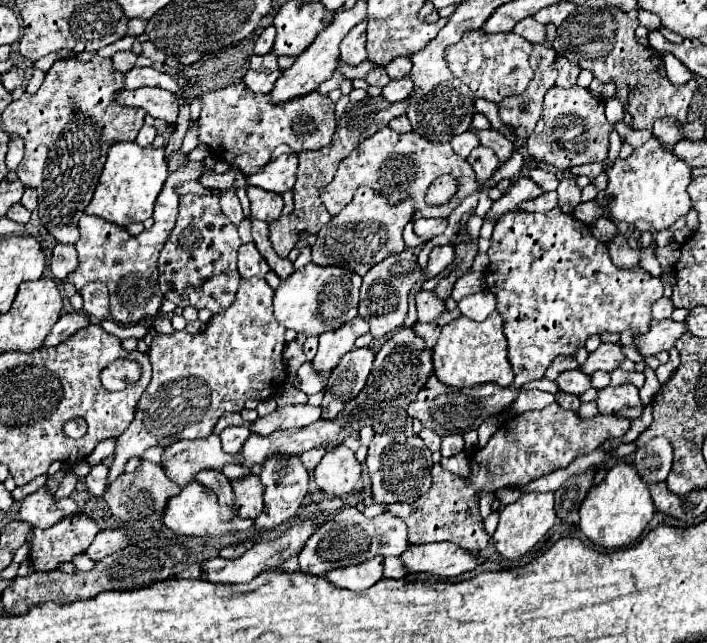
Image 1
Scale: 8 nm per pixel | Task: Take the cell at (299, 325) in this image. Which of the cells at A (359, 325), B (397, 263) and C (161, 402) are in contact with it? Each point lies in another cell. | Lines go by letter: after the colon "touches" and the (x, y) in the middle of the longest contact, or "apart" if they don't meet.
A: touches (340, 326)
B: touches (359, 294)
C: touches (273, 312)

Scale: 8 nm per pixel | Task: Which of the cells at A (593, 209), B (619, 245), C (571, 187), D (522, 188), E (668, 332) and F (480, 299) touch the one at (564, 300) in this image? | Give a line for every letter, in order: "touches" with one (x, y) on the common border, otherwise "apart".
A: touches (579, 220)
B: touches (615, 264)
C: touches (563, 210)
D: touches (503, 216)
E: touches (646, 331)
F: touches (494, 297)

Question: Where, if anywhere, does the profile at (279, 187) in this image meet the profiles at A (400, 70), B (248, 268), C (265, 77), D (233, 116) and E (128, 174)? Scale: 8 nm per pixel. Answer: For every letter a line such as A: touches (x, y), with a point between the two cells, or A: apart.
A: apart
B: apart
C: apart
D: touches (260, 169)
E: apart

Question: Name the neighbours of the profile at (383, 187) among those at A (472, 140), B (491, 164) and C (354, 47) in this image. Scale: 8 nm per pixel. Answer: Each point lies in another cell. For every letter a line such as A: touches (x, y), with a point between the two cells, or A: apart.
A: touches (455, 152)
B: touches (473, 171)
C: apart

